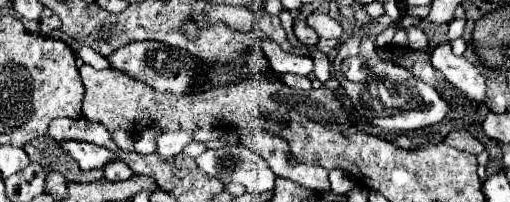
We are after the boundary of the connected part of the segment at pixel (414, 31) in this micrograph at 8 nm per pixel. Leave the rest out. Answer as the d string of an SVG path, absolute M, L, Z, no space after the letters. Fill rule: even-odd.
M406 27L406 35L412 49L424 49L428 45L428 39L420 27Z

